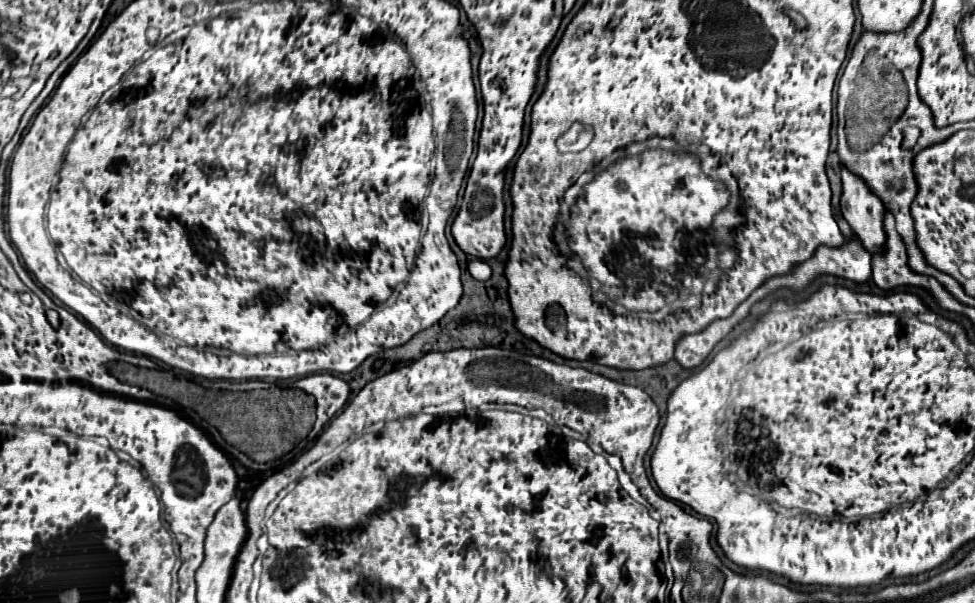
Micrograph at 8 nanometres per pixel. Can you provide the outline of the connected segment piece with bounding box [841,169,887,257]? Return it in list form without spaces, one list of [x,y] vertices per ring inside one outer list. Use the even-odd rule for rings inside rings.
[[[843,169],[843,195],[841,195],[841,215],[849,223],[853,235],[859,237],[863,249],[873,257],[883,253],[883,245],[887,241],[883,229],[883,205],[855,175]],[[873,237],[873,239],[871,239]]]

